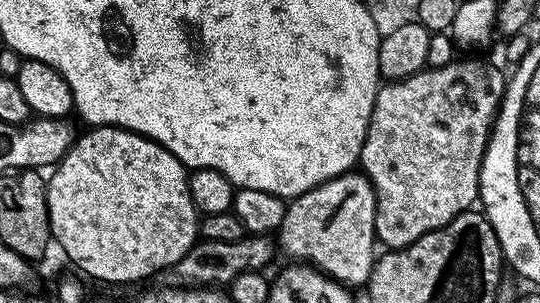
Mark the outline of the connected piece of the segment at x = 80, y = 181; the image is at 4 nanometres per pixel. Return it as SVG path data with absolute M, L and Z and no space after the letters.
M91 127L76 138L75 144L50 172L51 179L49 175L46 180L51 238L56 244L59 242L75 271L84 271L91 279L100 279L103 283L135 283L150 275L158 276L181 261L197 242L201 219L191 200L188 174L188 168L173 153L135 131Z

